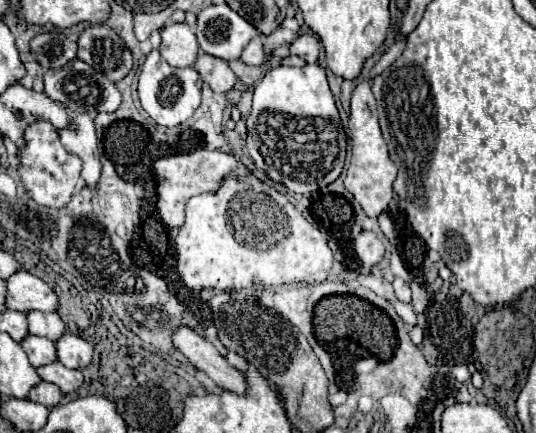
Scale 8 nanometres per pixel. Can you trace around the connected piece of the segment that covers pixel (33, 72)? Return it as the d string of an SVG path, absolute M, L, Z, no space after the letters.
M36 60L26 62L26 76L20 80L20 84L30 88L30 90L36 90L36 92L44 90L44 84L42 84L42 66Z

